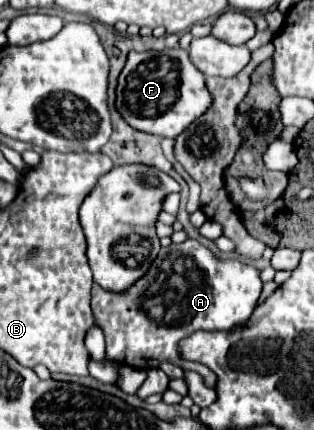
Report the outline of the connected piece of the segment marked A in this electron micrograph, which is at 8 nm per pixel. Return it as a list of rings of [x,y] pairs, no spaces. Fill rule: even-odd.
[[[187,240],[161,248],[149,274],[129,294],[109,294],[93,284],[91,308],[105,334],[109,360],[141,370],[157,368],[163,360],[173,360],[185,370],[199,372],[205,384],[215,388],[215,374],[207,366],[181,360],[177,342],[195,330],[231,330],[235,324],[245,322],[257,306],[261,286],[257,268],[239,260],[219,260],[197,240]],[[143,356],[149,356],[149,360]]]

